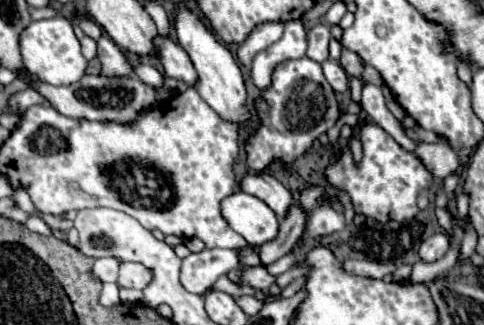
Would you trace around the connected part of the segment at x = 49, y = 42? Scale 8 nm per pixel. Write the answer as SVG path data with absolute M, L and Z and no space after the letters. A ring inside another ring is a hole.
M64 16L32 22L22 32L20 46L22 46L24 66L30 70L30 74L34 74L36 78L40 78L42 82L48 82L52 86L70 86L70 84L78 82L86 72L88 60L80 52L80 42L74 34L72 22Z

